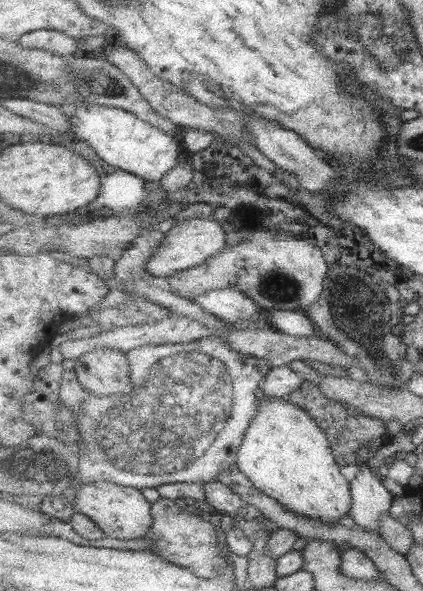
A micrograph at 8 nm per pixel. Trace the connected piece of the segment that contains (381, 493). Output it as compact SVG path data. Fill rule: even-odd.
M366 444L358 453L359 472L351 482L353 509L350 514L357 520L358 525L379 532L381 520L390 512L395 497L370 468L368 460L371 453L374 454L373 448Z

